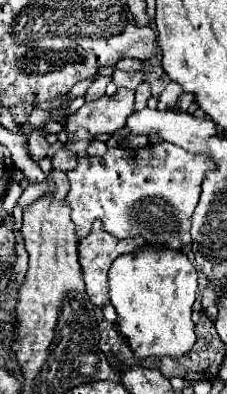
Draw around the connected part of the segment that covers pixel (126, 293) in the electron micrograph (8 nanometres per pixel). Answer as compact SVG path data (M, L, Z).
M141 246L119 256L109 270L109 296L119 318L117 328L137 358L183 356L195 344L191 308L196 299L197 270L183 252L165 246Z

